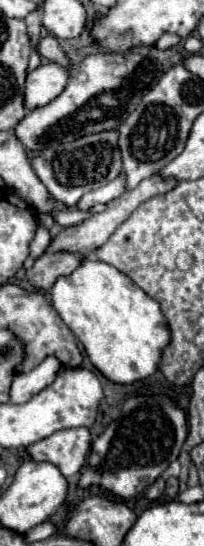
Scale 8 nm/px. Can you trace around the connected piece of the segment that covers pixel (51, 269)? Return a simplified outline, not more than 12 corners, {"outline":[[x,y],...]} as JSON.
{"outline":[[43,253],[25,279],[49,291],[57,277],[73,273],[81,263],[73,253]]}

